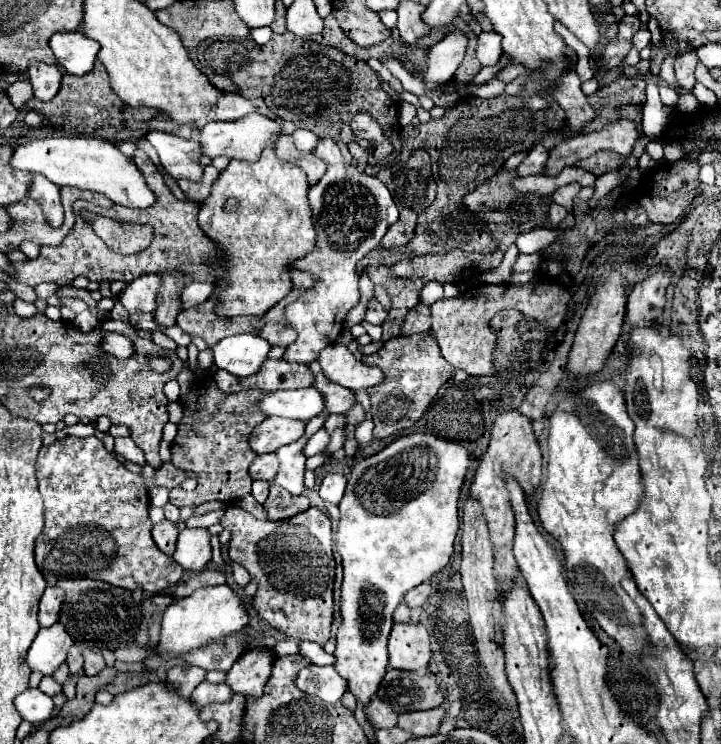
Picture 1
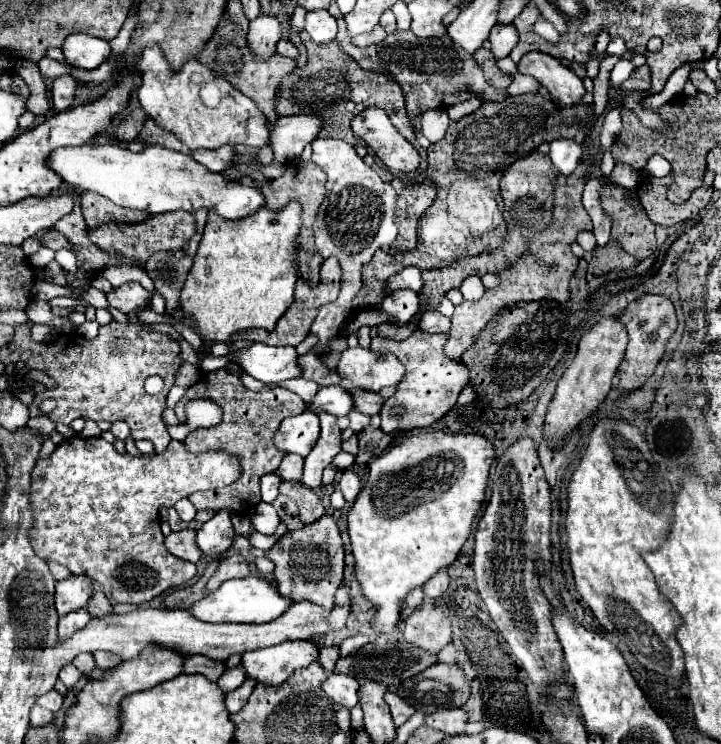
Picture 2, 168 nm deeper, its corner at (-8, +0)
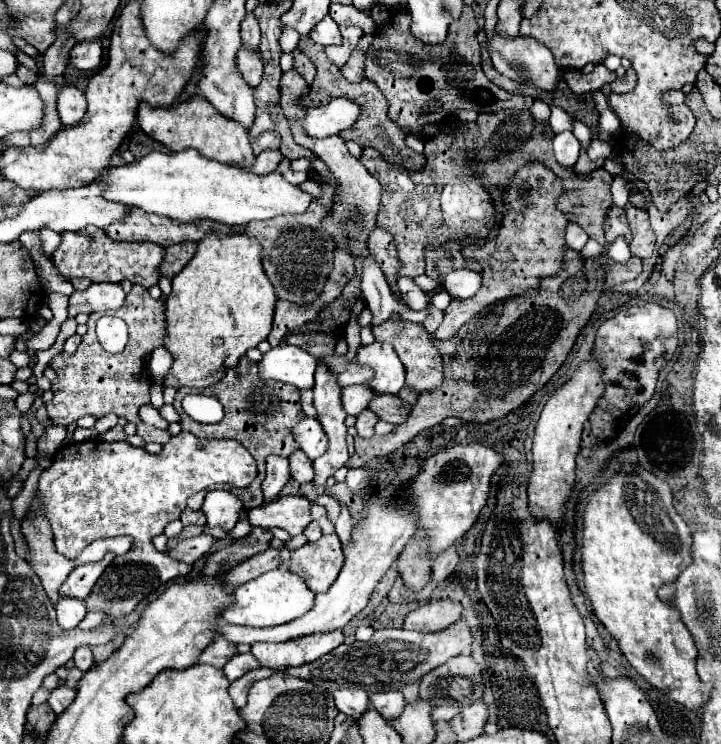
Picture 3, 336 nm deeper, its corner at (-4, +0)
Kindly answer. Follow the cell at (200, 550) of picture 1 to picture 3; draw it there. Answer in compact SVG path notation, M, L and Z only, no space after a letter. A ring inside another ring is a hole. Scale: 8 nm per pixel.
M210 490L206 494L204 506L202 506L202 512L208 518L206 526L210 526L210 528L220 526L226 532L230 532L236 526L242 510L244 510L244 506L242 506L240 498L228 490Z

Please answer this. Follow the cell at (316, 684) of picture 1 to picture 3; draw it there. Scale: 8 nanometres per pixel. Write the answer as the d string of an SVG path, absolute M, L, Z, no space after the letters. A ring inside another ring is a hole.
M350 686L350 688L340 688L334 692L334 700L336 700L336 708L352 718L360 718L368 708L370 708L370 700L368 694L358 688L358 686Z

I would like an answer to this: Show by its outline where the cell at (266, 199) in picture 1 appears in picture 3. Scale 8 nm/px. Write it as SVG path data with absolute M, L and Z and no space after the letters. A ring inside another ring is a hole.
M244 230L230 236L208 234L200 244L192 262L172 278L172 292L166 298L166 342L164 348L172 354L174 364L164 376L163 385L204 389L224 378L226 368L234 368L246 350L256 348L268 338L272 328L276 294L268 282L268 276L260 268L260 244L248 238Z

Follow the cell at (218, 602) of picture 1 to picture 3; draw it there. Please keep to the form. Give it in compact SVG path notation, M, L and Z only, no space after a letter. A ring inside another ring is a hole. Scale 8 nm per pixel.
M274 570L266 572L256 580L250 580L234 590L234 604L228 606L222 614L224 622L228 624L240 624L240 626L254 626L254 628L266 628L266 626L278 626L292 622L294 618L300 618L314 606L314 592L304 584L304 580L290 572L290 570Z

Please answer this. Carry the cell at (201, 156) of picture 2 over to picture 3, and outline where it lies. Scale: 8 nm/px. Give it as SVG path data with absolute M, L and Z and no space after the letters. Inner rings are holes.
M266 150L266 152L260 152L256 156L256 164L252 166L252 172L256 174L270 174L278 168L278 164L282 162L282 152L280 150Z

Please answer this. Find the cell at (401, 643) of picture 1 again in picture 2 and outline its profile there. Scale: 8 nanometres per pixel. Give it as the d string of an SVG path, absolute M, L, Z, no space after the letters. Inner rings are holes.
M422 606L404 620L402 634L408 644L438 654L450 642L452 628L442 608Z

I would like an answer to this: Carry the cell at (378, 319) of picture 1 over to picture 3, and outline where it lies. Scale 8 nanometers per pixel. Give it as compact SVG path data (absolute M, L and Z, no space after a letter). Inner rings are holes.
M398 278L398 288L402 292L404 302L412 308L412 310L424 310L430 304L428 294L416 286L416 282L412 278Z

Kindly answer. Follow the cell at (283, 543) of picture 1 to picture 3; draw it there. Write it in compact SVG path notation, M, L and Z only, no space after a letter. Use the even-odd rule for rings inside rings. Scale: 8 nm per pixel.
M336 534L322 536L320 542L310 542L292 550L290 560L294 574L300 574L314 592L326 592L344 564L342 544Z

